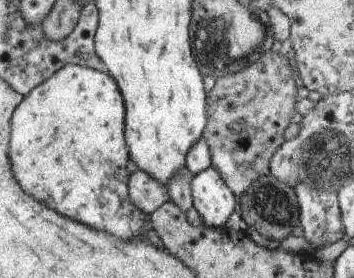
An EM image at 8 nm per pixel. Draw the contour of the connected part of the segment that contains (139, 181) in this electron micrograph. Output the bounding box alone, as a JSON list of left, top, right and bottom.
[129,168,171,215]

